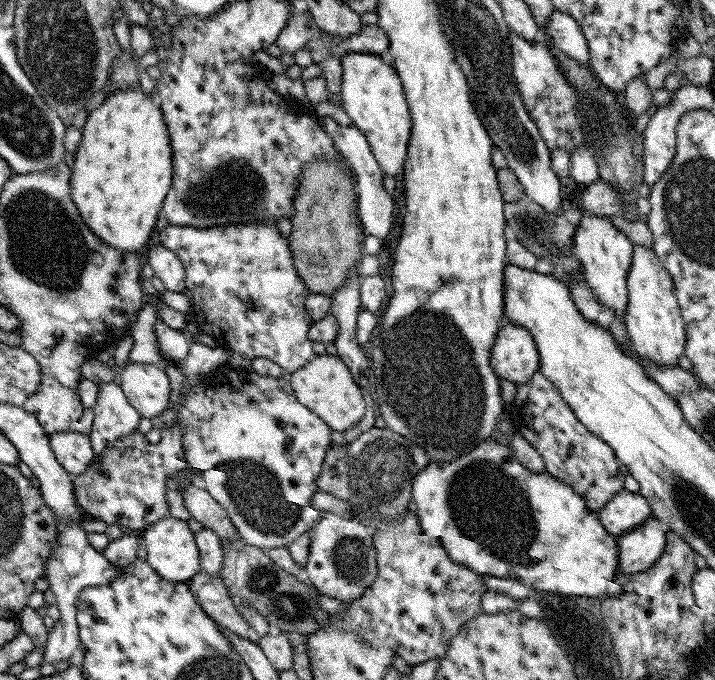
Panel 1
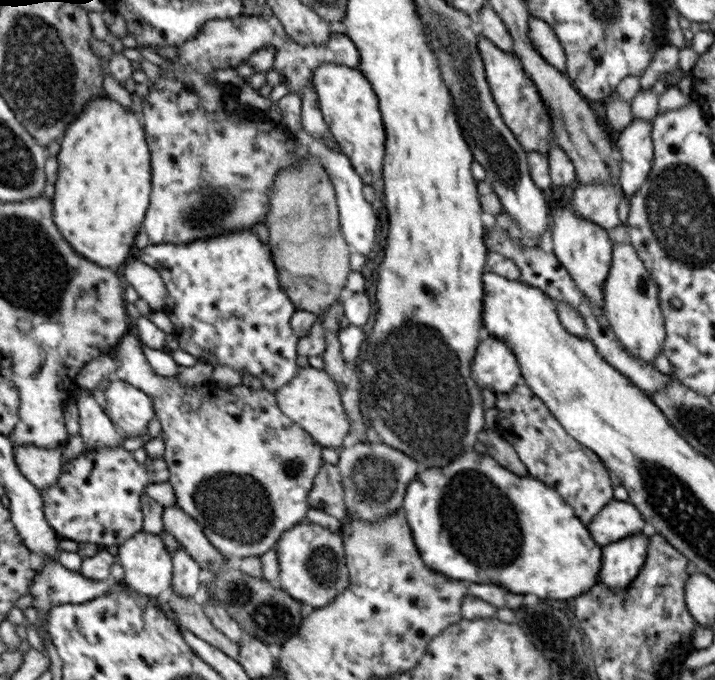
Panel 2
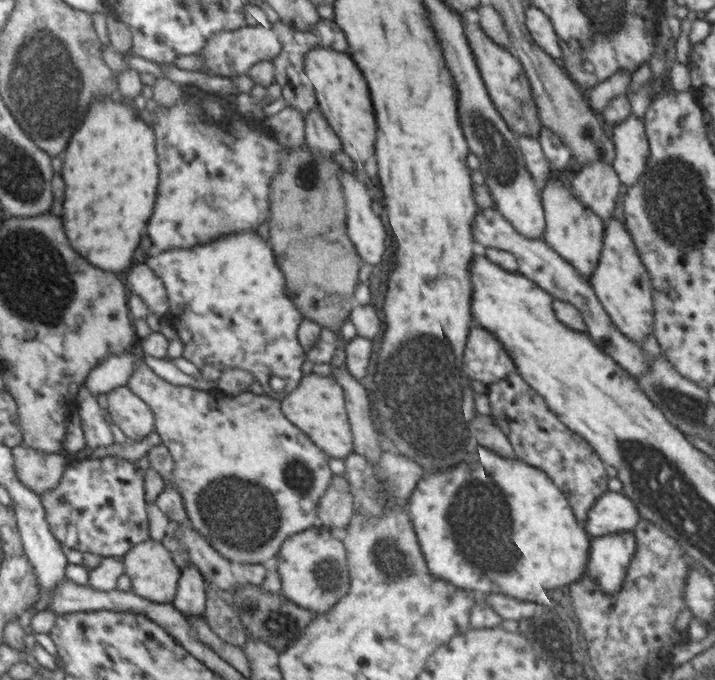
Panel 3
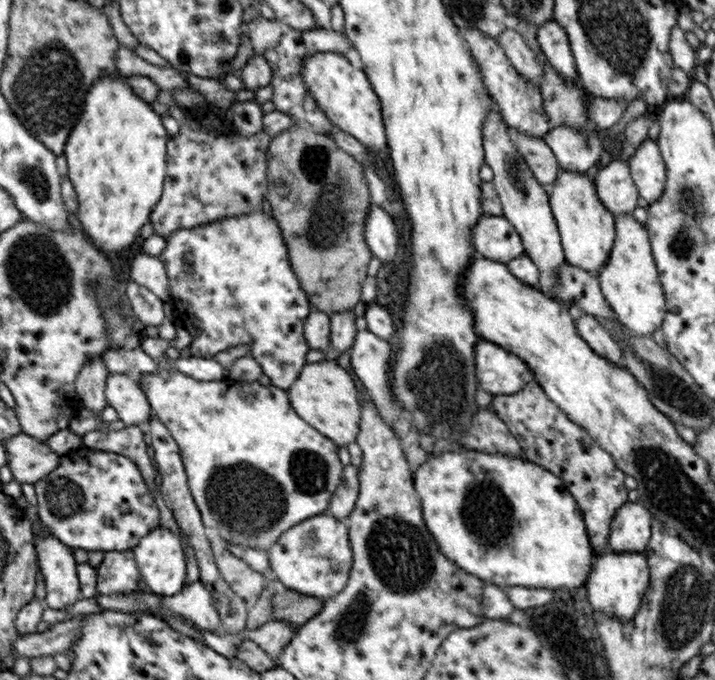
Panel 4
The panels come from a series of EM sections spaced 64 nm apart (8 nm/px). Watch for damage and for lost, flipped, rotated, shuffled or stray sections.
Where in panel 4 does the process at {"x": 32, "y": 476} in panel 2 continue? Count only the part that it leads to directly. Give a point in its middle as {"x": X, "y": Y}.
{"x": 30, "y": 461}

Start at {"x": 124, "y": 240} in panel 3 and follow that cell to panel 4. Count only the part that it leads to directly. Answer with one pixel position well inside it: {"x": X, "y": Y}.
{"x": 118, "y": 158}

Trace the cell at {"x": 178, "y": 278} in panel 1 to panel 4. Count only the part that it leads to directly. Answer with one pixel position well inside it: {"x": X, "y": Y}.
{"x": 148, "y": 270}

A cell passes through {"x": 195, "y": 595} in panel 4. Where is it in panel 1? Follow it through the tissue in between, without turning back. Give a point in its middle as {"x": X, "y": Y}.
{"x": 211, "y": 551}

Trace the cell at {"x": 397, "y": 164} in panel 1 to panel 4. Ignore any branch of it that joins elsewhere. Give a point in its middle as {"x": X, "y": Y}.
{"x": 344, "y": 95}

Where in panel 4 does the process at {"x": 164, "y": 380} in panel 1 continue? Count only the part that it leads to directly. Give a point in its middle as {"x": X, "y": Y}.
{"x": 123, "y": 393}

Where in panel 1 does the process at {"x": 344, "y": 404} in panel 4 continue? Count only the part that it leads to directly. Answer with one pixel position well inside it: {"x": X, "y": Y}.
{"x": 325, "y": 385}

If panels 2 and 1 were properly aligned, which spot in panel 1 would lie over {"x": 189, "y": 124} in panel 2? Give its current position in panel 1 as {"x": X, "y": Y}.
{"x": 211, "y": 105}

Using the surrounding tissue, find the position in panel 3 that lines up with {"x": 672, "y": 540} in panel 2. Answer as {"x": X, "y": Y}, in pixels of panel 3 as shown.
{"x": 667, "y": 530}

